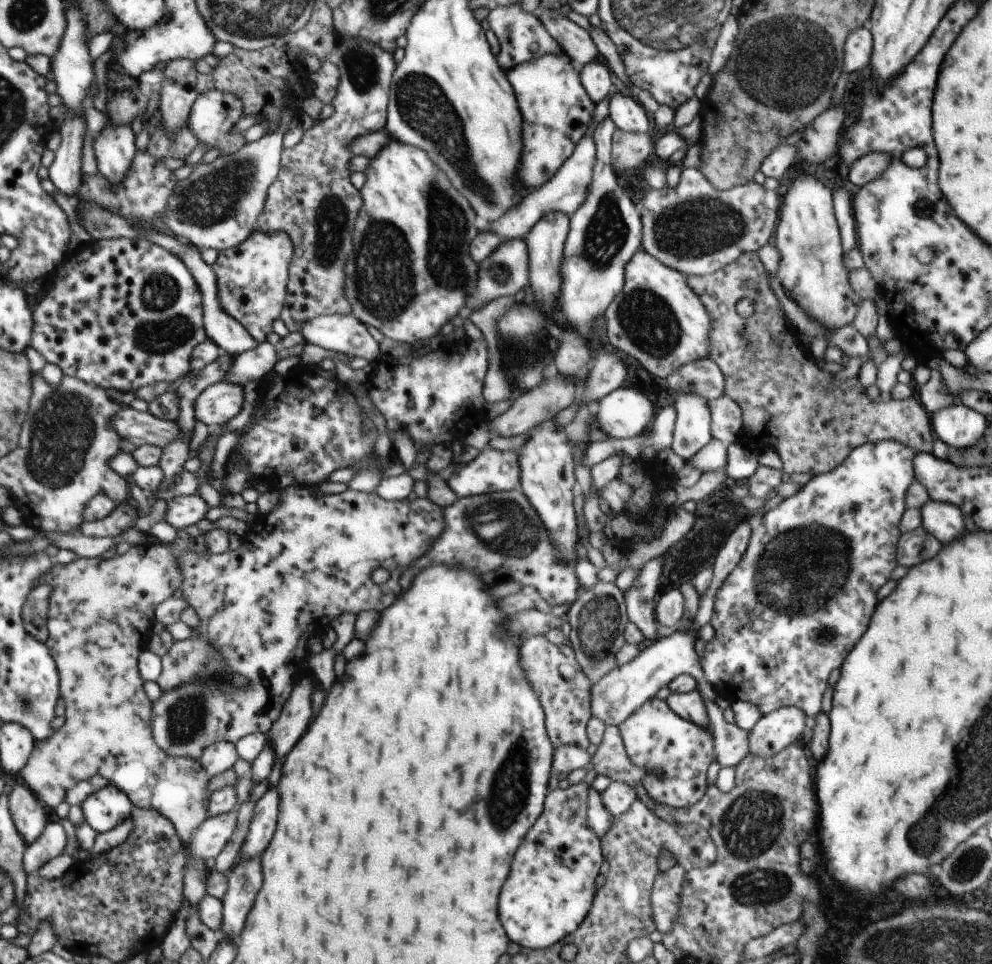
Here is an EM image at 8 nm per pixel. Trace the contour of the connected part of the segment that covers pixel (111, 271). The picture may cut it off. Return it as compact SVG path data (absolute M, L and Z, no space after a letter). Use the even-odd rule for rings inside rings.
M121 237L120 239L92 240L86 250L82 252L72 252L64 258L63 262L54 271L51 284L46 289L45 297L35 306L34 335L31 347L36 349L41 355L46 357L48 363L56 364L61 370L70 377L88 382L90 385L97 385L104 389L112 389L121 392L134 392L157 383L174 384L182 378L184 372L189 374L193 369L193 353L199 345L210 340L207 329L205 328L205 296L201 287L187 263L179 255L176 255L165 247L152 243L148 239L130 239Z

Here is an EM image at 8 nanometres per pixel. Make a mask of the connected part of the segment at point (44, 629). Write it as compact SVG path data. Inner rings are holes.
M49 583L40 584L33 591L25 607L25 622L29 632L46 643L50 639L49 613L54 588Z

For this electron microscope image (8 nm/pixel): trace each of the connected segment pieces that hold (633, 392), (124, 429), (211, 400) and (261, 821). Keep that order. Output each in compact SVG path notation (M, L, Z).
M618 388L598 400L594 419L612 439L632 439L642 435L653 422L655 405L637 389Z
M131 407L121 409L111 419L111 426L120 437L137 447L157 445L164 448L181 435L181 427L176 421L166 421L150 411L140 412Z
M227 380L210 386L196 402L196 415L210 429L228 424L244 408L244 388Z
M273 787L264 794L256 806L254 821L241 853L242 860L260 857L262 852L268 850L278 828L278 814L280 814L280 794L277 787Z

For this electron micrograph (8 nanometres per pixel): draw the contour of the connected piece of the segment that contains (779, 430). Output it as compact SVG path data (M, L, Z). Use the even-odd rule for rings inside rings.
M745 253L715 274L692 276L688 284L698 290L698 299L706 302L705 310L710 310L710 319L714 318L714 334L709 335L710 354L707 356L722 372L725 395L742 410L742 434L754 433L757 442L771 447L782 460L783 472L791 476L828 473L847 461L858 447L887 439L902 442L916 453L933 453L933 426L930 426L924 406L918 404L914 397L907 400L870 400L858 377L841 381L819 367L819 359L810 352L807 340L788 320L783 304L772 291L769 274L756 253ZM743 298L752 299L756 305L754 314L748 318L736 311L737 302Z

